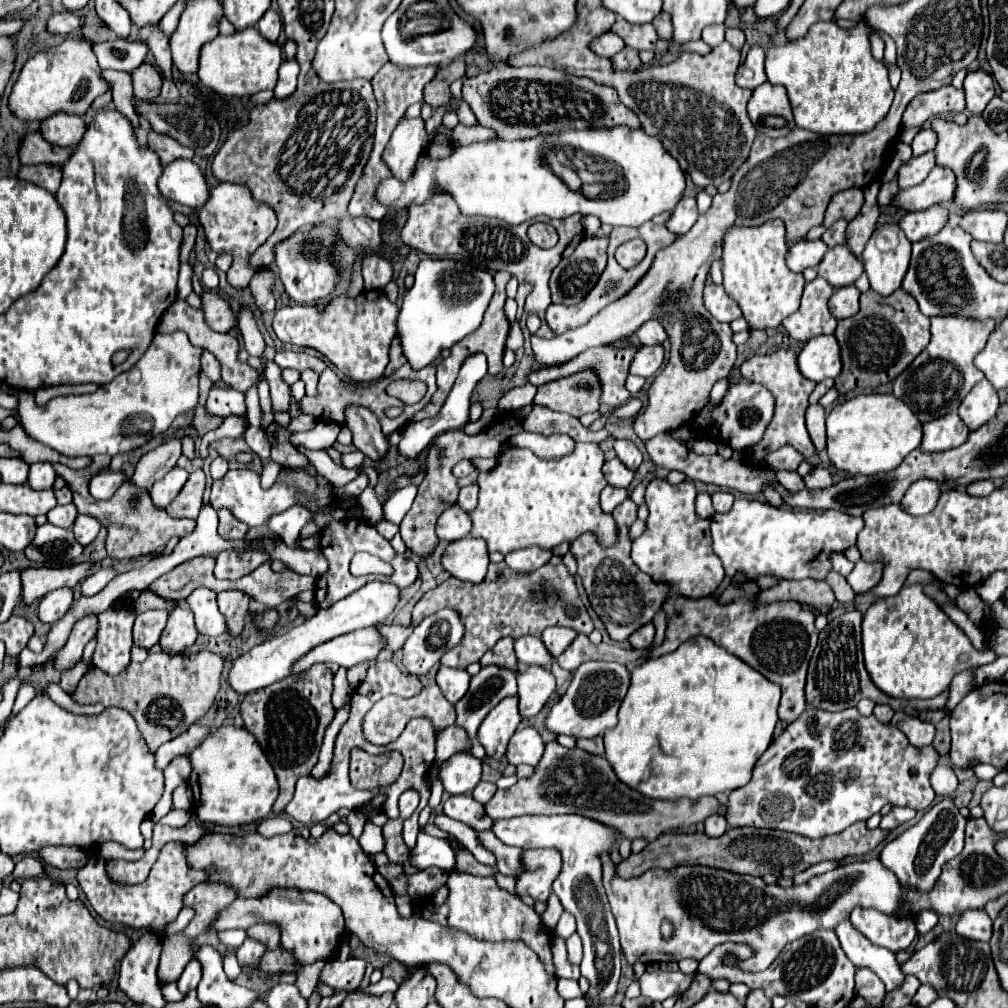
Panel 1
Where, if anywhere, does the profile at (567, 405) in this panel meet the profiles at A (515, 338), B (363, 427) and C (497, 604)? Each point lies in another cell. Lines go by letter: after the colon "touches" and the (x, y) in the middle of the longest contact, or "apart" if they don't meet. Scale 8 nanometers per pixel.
A: apart
B: apart
C: apart

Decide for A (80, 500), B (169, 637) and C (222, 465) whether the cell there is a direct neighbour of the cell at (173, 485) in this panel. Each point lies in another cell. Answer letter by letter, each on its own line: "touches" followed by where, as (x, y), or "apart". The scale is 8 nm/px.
A: touches (154, 504)
B: apart
C: apart

